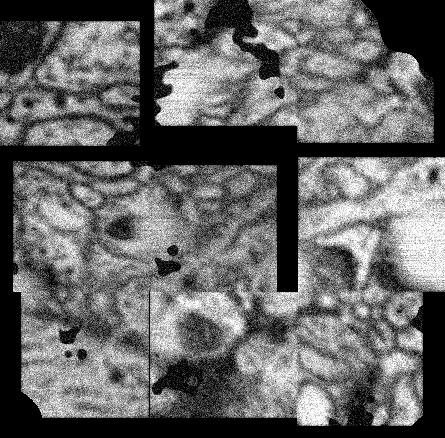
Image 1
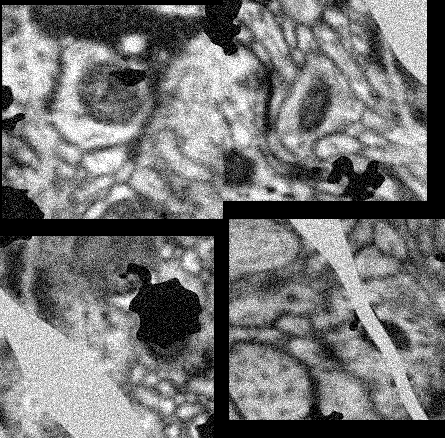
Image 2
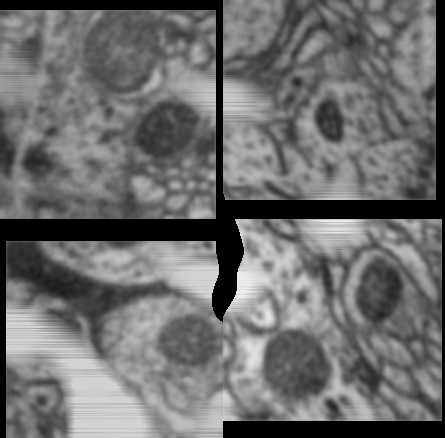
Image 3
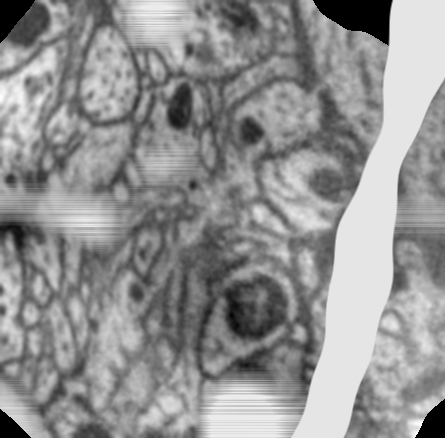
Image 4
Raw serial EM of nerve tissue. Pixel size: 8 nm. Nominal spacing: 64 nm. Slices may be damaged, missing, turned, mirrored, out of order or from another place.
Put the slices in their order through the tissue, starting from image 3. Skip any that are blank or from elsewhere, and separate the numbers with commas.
3, 2, 1, 4

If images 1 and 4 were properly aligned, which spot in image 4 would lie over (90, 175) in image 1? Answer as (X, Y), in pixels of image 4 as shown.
(139, 69)

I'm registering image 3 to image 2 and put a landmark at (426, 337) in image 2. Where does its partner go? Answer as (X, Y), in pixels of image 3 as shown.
(359, 132)

